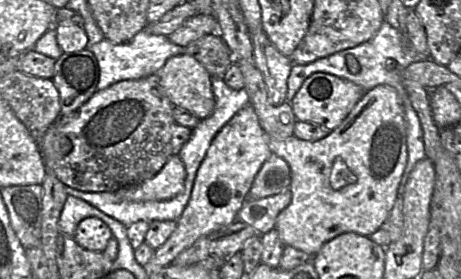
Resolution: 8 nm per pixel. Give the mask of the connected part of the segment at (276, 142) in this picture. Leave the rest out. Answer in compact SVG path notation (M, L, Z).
M376 86L363 94L349 115L326 137L310 142L294 135L285 139L268 136L268 145L271 152L283 158L291 169L289 189L292 199L279 213L275 229L286 246L315 256L326 242L342 233L352 232L369 237L388 218L408 159L402 100L394 88Z

